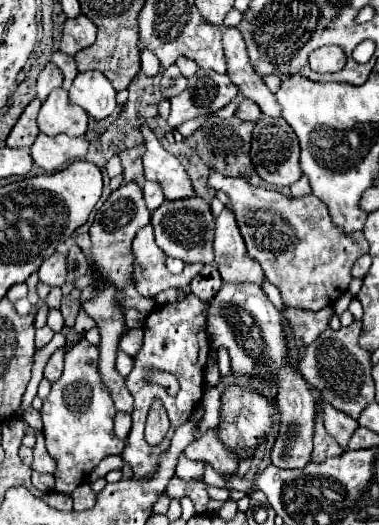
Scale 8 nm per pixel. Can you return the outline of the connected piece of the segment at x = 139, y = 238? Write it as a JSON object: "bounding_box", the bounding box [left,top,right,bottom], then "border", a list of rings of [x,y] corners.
{"bounding_box":[132,225,202,297],"border":[[[152,225],[140,229],[132,241],[134,253],[134,285],[142,297],[154,297],[164,289],[182,287],[186,289],[188,283],[200,273],[202,265],[186,265],[180,275],[172,275],[164,261],[166,255],[155,241]]]}

